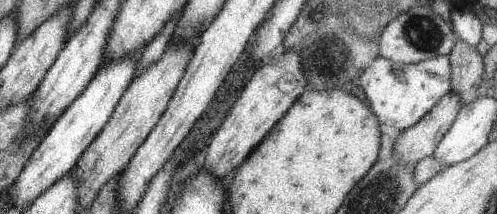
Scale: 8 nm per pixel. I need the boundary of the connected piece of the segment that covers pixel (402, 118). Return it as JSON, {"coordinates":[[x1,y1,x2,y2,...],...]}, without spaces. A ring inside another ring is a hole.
{"coordinates":[[449,55,435,56,417,63,397,63,380,56,363,69,356,84,366,93,369,107,378,121,403,131,432,110,451,89,451,78]]}

